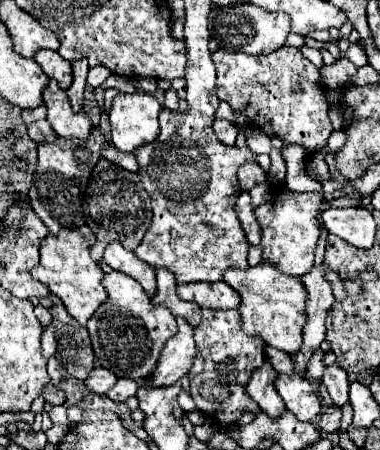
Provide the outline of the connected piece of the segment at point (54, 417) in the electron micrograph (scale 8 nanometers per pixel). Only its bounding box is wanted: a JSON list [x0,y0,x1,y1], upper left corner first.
[48,406,70,426]

